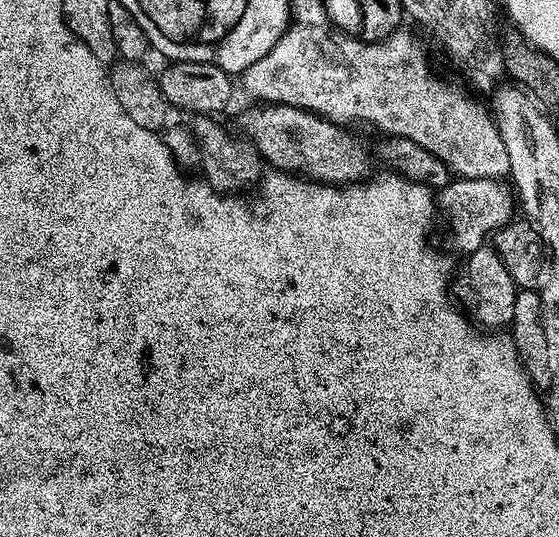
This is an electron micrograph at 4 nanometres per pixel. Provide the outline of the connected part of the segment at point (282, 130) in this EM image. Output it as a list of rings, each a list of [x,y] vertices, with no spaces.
[[[258,105],[255,108],[239,117],[241,134],[273,170],[327,185],[358,185],[371,178],[375,168],[369,145],[360,136],[337,127],[340,126],[337,122],[299,107]]]

